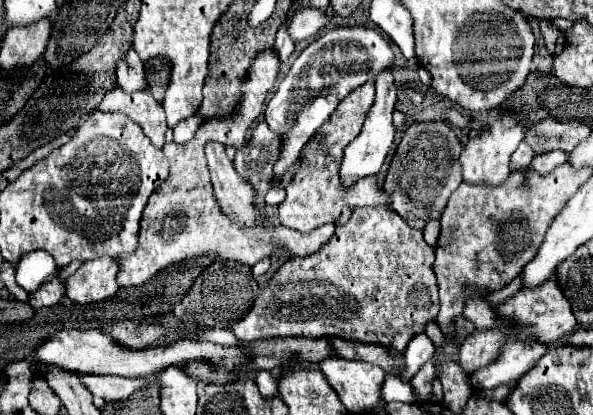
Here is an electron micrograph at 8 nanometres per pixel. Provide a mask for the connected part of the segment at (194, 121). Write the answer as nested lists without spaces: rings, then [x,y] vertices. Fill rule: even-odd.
[[[195,113],[195,115],[191,115],[189,119],[183,119],[181,123],[177,123],[177,125],[173,127],[173,141],[175,141],[175,143],[187,143],[187,141],[191,141],[193,135],[195,135],[195,131],[199,129],[201,121],[203,121],[201,115]]]

